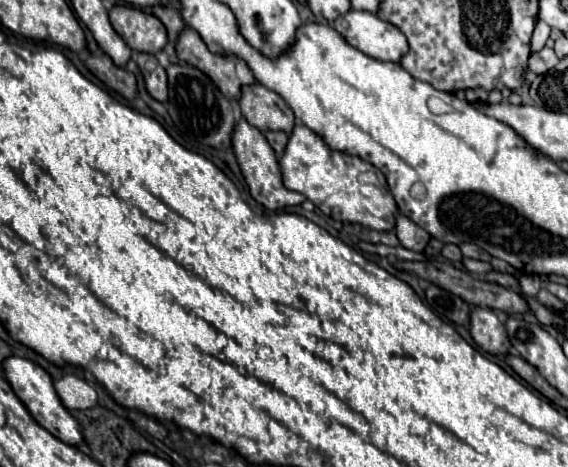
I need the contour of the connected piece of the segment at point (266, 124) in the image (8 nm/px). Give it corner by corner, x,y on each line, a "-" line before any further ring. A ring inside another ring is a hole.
259,82
241,88
239,108
243,118
251,126
259,128
261,132
283,130
289,134
293,128
295,118
291,108
285,104
285,100
277,92
269,90

